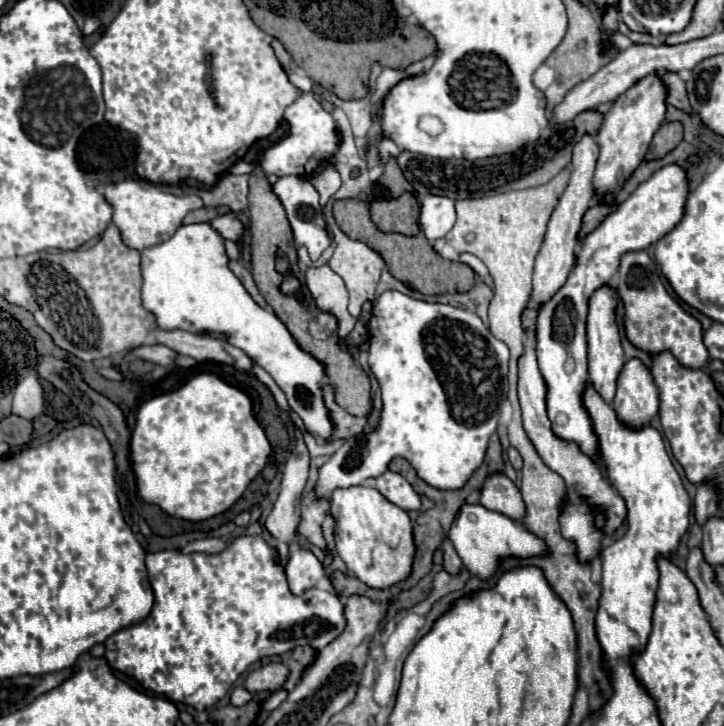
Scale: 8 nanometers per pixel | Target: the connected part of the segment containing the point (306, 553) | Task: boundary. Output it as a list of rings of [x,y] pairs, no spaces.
[[[294,542],[290,546],[290,560],[286,564],[286,580],[292,594],[304,594],[306,590],[314,588],[320,578],[324,578],[322,562],[310,550],[304,550],[298,542]]]

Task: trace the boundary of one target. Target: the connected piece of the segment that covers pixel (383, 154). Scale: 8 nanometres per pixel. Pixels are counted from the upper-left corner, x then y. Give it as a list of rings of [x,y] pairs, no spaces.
[[[382,140],[380,142],[380,146],[378,146],[378,152],[380,152],[380,158],[382,158],[382,162],[386,162],[388,160],[388,156],[398,156],[400,154],[400,148],[392,142],[392,140]]]

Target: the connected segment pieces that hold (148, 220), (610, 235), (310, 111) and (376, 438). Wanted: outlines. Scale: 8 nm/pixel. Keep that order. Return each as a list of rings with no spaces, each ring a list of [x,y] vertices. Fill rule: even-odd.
[[[136,177],[104,186],[104,198],[114,210],[112,222],[118,226],[122,234],[122,242],[136,250],[144,250],[148,246],[164,242],[166,238],[170,238],[170,234],[174,234],[174,230],[182,224],[184,216],[190,210],[196,210],[202,206],[202,200],[198,196],[166,194],[160,185],[150,184]]]
[[[668,164],[660,168],[658,172],[652,174],[650,180],[640,184],[620,206],[616,212],[612,212],[592,234],[588,234],[576,254],[576,264],[566,280],[566,284],[558,290],[558,294],[540,308],[538,314],[538,326],[536,326],[536,338],[538,338],[538,366],[540,372],[548,384],[548,396],[546,396],[546,408],[548,408],[548,418],[552,420],[552,430],[556,436],[564,440],[572,440],[580,446],[584,454],[588,454],[592,460],[598,460],[598,442],[596,434],[592,430],[592,422],[582,406],[582,392],[584,384],[588,382],[588,366],[586,366],[586,314],[588,314],[588,298],[592,292],[604,284],[610,282],[612,274],[618,270],[620,258],[628,250],[644,250],[650,244],[658,242],[662,236],[666,236],[680,220],[682,214],[686,212],[686,198],[688,198],[688,176],[686,170],[678,164]]]
[[[302,94],[294,104],[290,104],[284,112],[284,118],[290,122],[290,136],[286,136],[278,144],[270,146],[264,152],[260,166],[266,174],[276,174],[276,176],[296,174],[296,176],[310,178],[312,172],[320,164],[334,160],[334,156],[338,152],[340,134],[336,130],[336,122],[334,122],[332,114],[328,114],[312,94]]]
[[[386,290],[380,294],[380,298],[374,302],[374,312],[372,312],[372,318],[368,322],[368,332],[370,332],[370,356],[368,356],[368,364],[370,364],[370,370],[372,374],[376,376],[378,384],[380,384],[380,390],[382,390],[382,400],[384,400],[384,408],[382,408],[382,418],[380,418],[380,426],[376,432],[372,434],[358,434],[350,440],[346,440],[340,450],[336,450],[330,460],[320,468],[320,474],[318,474],[318,482],[314,486],[314,492],[316,492],[316,498],[318,500],[330,500],[330,494],[338,488],[350,488],[350,486],[358,486],[358,484],[366,484],[378,476],[382,476],[388,468],[388,462],[396,456],[402,456],[406,458],[414,470],[420,474],[420,478],[424,482],[428,482],[430,486],[434,488],[440,488],[440,490],[460,490],[468,480],[470,476],[476,472],[476,468],[482,464],[484,460],[484,454],[486,454],[486,448],[488,448],[488,440],[490,436],[494,434],[496,426],[498,426],[498,416],[500,416],[500,402],[502,402],[502,396],[504,396],[504,390],[508,388],[508,382],[506,382],[506,374],[508,374],[508,348],[504,342],[500,342],[496,336],[490,334],[490,330],[486,328],[486,324],[480,320],[478,314],[470,312],[470,310],[464,310],[464,308],[454,308],[454,306],[446,306],[446,304],[432,304],[432,302],[424,302],[424,300],[416,300],[416,298],[410,298],[406,294],[400,294],[396,290]],[[426,342],[430,342],[430,348],[434,348],[434,362],[428,360],[426,356]]]

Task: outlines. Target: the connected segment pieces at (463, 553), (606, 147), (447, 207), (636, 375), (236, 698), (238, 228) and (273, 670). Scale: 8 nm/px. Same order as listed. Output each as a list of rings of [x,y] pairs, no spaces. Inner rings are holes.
[[[464,504],[460,508],[458,518],[454,520],[448,538],[452,540],[466,570],[484,582],[488,582],[496,574],[500,560],[508,556],[534,558],[534,556],[546,554],[546,542],[538,542],[534,534],[526,534],[526,530],[522,530],[522,522],[516,522],[498,512],[486,510],[480,504]]]
[[[648,74],[646,78],[640,78],[634,86],[630,86],[630,90],[626,90],[626,94],[622,94],[622,98],[614,100],[612,108],[604,116],[604,122],[596,134],[596,140],[600,144],[600,158],[594,172],[596,194],[602,196],[612,194],[624,186],[624,182],[644,160],[650,140],[664,122],[664,118],[666,118],[666,86],[662,86],[662,76],[658,74]]]
[[[424,196],[422,212],[420,212],[420,226],[430,242],[444,238],[456,222],[454,200],[446,196]]]
[[[640,358],[626,360],[614,396],[614,410],[618,418],[632,428],[644,426],[658,412],[658,388]]]
[[[238,686],[238,688],[232,692],[232,696],[230,696],[230,702],[232,702],[234,706],[246,706],[250,700],[252,700],[252,694],[250,694],[244,686]]]
[[[236,212],[222,214],[220,218],[214,218],[210,224],[212,224],[226,240],[238,242],[238,240],[242,240],[242,236],[244,236],[244,224],[242,224],[242,220],[238,218]]]
[[[272,662],[268,666],[262,666],[254,672],[248,674],[246,678],[246,688],[256,694],[256,692],[274,692],[278,688],[282,688],[282,684],[288,680],[288,674],[290,670],[284,666],[284,664],[278,664],[278,662]]]

